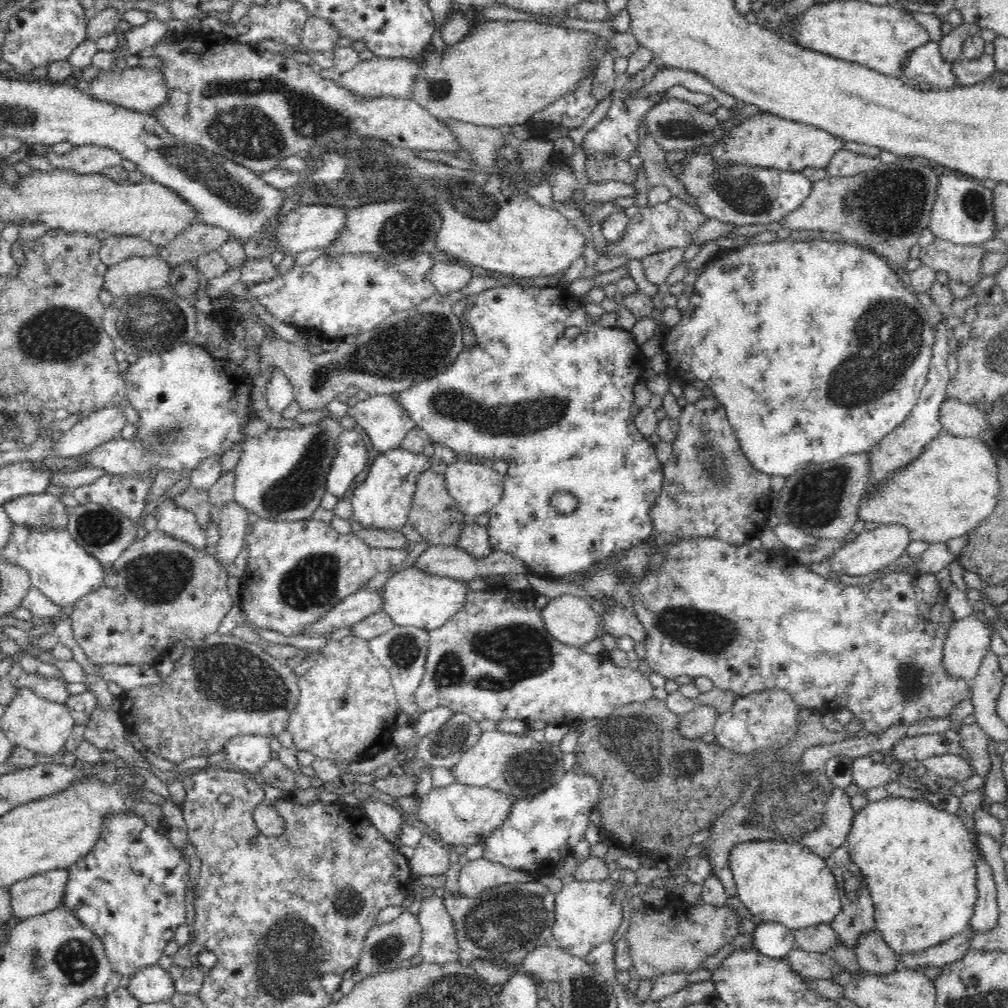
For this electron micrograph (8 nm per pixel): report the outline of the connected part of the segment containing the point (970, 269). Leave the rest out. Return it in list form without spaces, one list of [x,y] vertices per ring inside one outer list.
[[[935,238],[932,244],[921,247],[919,258],[922,264],[933,268],[939,275],[948,274],[949,280],[972,288],[986,276],[982,268],[986,254],[986,248],[980,248],[980,245],[959,245]]]

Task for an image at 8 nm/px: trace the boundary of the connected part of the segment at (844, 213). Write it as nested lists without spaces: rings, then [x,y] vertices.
[[[900,156],[897,160],[898,162],[892,164],[882,163],[876,170],[856,176],[827,176],[814,182],[812,192],[802,207],[786,219],[780,220],[780,224],[790,230],[800,230],[804,234],[809,230],[838,233],[844,241],[874,251],[901,273],[906,273],[905,266],[909,260],[910,248],[918,244],[920,234],[930,226],[935,205],[939,200],[940,176],[938,176],[938,170],[934,170],[936,165],[930,166],[933,164],[931,161],[922,162],[923,158],[914,157],[914,162],[912,162],[910,157]]]

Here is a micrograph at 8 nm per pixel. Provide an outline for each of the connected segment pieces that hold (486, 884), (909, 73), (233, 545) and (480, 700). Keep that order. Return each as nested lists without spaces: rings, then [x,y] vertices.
[[[483,856],[480,859],[469,860],[459,871],[459,893],[470,900],[478,900],[486,890],[508,883],[530,882],[536,880],[528,872],[505,868],[494,864]]]
[[[930,41],[912,52],[905,67],[905,79],[914,85],[930,84],[932,91],[950,91],[962,86],[949,62],[940,51],[939,43]]]
[[[234,500],[226,503],[220,512],[220,538],[214,557],[222,565],[230,565],[245,547],[244,536],[248,530],[250,511]]]
[[[487,590],[471,592],[468,598],[467,606],[445,626],[437,630],[429,631],[429,651],[425,662],[425,671],[423,674],[420,687],[414,692],[413,704],[415,704],[415,713],[413,718],[419,718],[424,712],[434,710],[434,708],[449,708],[454,713],[464,713],[470,715],[470,718],[480,720],[540,720],[544,723],[567,725],[568,727],[577,728],[585,720],[607,717],[614,712],[614,709],[624,706],[631,702],[645,702],[654,699],[654,686],[646,678],[640,669],[631,669],[629,667],[620,667],[611,660],[604,662],[602,656],[588,654],[582,650],[582,647],[568,646],[558,642],[546,629],[545,621],[541,612],[537,610],[535,600],[520,600],[522,596],[517,596],[518,592],[489,592]]]

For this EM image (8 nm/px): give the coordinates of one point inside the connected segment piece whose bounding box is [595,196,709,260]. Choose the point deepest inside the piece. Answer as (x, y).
(672, 224)

